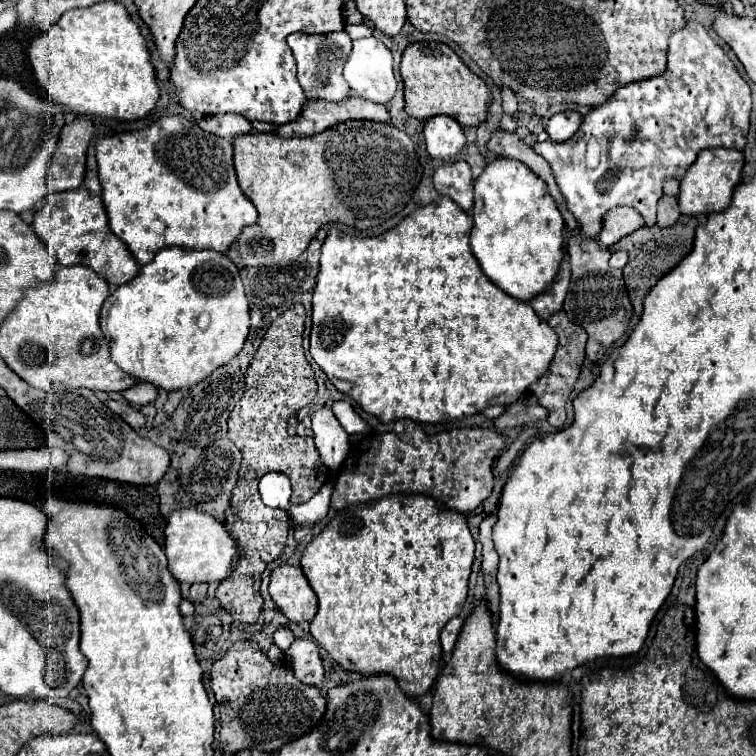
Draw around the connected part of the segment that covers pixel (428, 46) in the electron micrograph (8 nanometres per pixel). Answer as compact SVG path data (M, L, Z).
M414 42L406 46L400 62L400 74L404 80L404 110L416 120L428 120L444 114L452 116L460 126L478 126L486 120L486 108L490 102L490 90L486 82L478 78L452 48L442 42Z

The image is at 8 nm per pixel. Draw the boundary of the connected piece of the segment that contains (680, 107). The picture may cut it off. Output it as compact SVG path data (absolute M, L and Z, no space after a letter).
M688 22L682 30L678 30L678 32L674 32L674 34L670 36L670 42L668 42L668 68L666 68L664 74L660 74L660 76L656 76L656 78L652 78L652 80L648 80L648 82L632 82L632 84L628 84L628 86L622 86L620 90L616 90L616 94L612 94L612 98L608 98L608 102L604 102L602 106L592 108L592 110L584 116L582 126L578 128L578 132L576 132L570 140L566 140L566 142L550 142L550 140L546 140L546 142L536 142L536 144L534 144L534 150L550 164L550 168L552 168L552 172L554 172L554 178L556 178L556 184L558 184L558 188L560 188L564 200L566 200L566 208L568 208L568 212L572 212L574 220L578 222L580 234L576 234L576 238L580 238L580 240L584 240L584 242L586 242L586 240L598 240L598 236L600 236L600 232L602 232L602 220L606 218L606 214L608 214L612 208L630 206L630 208L634 208L636 212L642 214L646 226L654 226L654 224L656 224L656 202L658 202L660 196L662 196L662 184L664 184L664 180L666 180L666 178L682 178L684 172L686 172L688 166L696 160L696 156L698 156L698 152L700 152L702 148L718 148L718 146L722 146L722 148L742 150L744 144L746 144L746 132L748 132L748 126L750 126L748 118L750 118L751 108L752 97L750 86L744 82L744 78L740 76L740 72L738 72L738 68L734 66L734 62L724 54L724 50L722 50L722 48L718 46L718 42L706 32L706 28L704 28L702 24L698 24L698 22Z

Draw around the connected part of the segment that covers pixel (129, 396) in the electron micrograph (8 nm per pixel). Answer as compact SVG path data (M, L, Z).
M138 382L138 384L134 384L132 388L124 390L122 396L124 396L130 404L140 404L140 406L144 406L144 404L152 404L152 402L158 398L158 390L156 390L156 386L148 384L148 382Z

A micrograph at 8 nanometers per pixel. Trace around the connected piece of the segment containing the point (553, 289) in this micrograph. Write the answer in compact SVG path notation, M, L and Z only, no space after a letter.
M564 242L564 260L560 264L560 272L556 274L552 286L546 292L536 294L530 300L530 306L534 308L538 318L542 318L542 320L548 320L552 314L562 310L562 302L564 302L564 296L566 296L568 284L570 284L570 262L568 262L568 250L566 248L568 248L568 242Z

